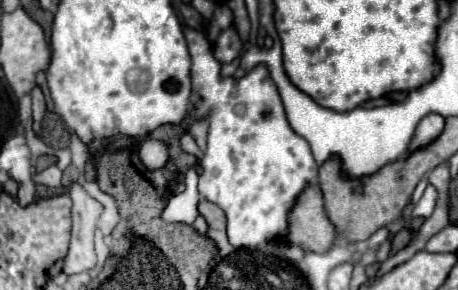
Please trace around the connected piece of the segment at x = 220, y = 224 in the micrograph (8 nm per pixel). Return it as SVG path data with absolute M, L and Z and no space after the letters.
M200 200L200 202L198 202L198 212L200 212L200 216L204 216L206 222L208 222L208 232L206 232L206 236L208 236L212 242L228 242L228 238L226 238L226 216L224 216L222 208L216 206L216 204L212 204L212 202Z

